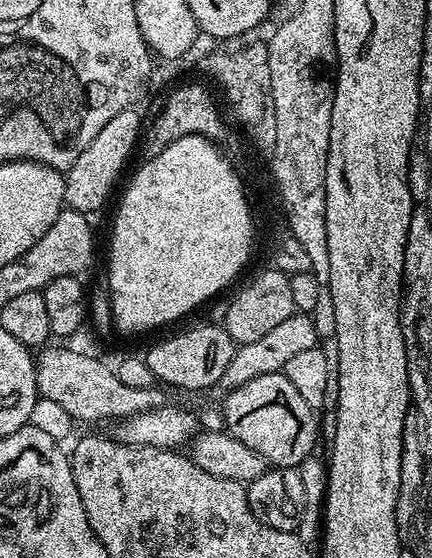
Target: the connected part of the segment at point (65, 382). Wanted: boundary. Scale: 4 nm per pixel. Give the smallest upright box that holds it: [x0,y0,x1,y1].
[35,344,164,423]

